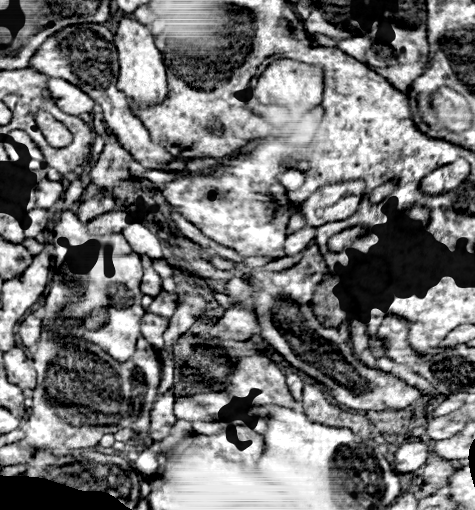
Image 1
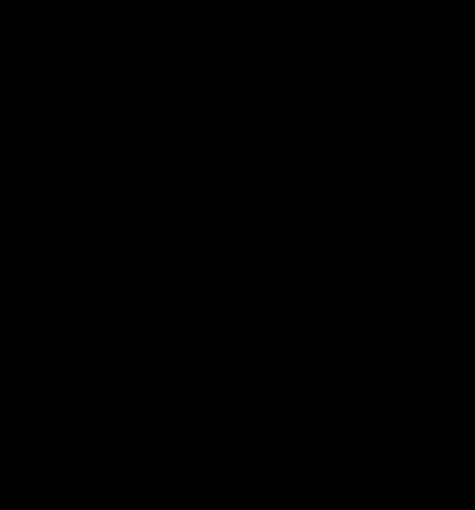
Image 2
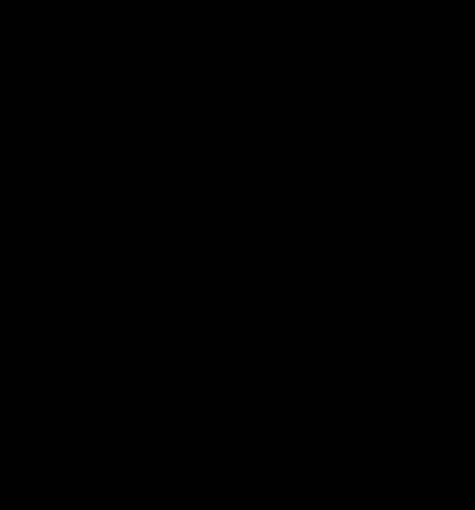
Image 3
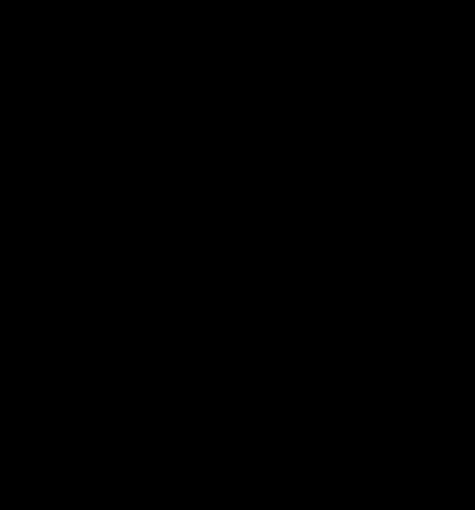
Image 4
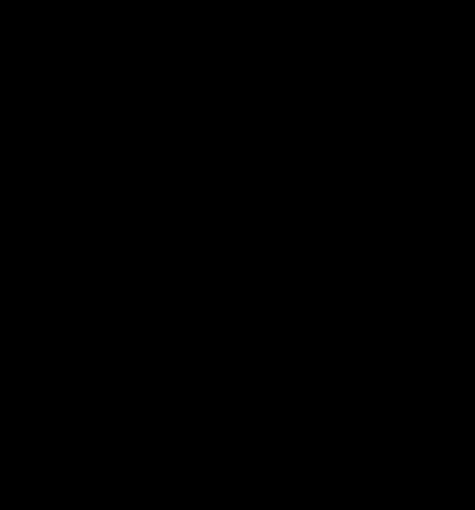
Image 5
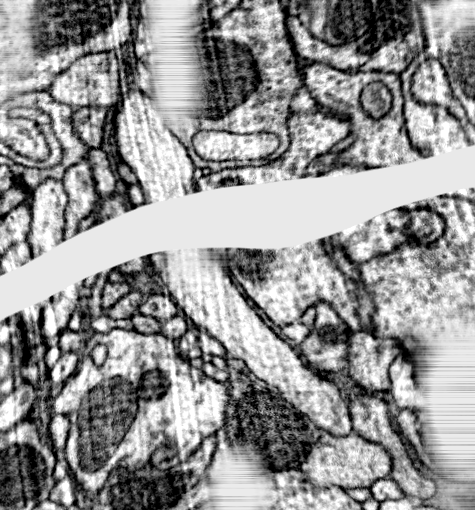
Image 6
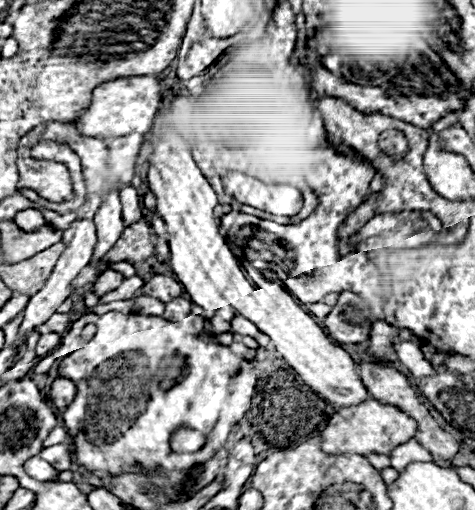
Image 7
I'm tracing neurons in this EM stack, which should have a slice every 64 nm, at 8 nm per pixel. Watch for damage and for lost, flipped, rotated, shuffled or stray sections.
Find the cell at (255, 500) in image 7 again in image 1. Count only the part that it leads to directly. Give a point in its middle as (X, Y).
(163, 412)

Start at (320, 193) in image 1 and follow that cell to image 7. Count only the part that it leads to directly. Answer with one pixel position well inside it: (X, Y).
(381, 238)

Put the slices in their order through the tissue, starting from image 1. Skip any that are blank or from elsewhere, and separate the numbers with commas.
1, 6, 7

